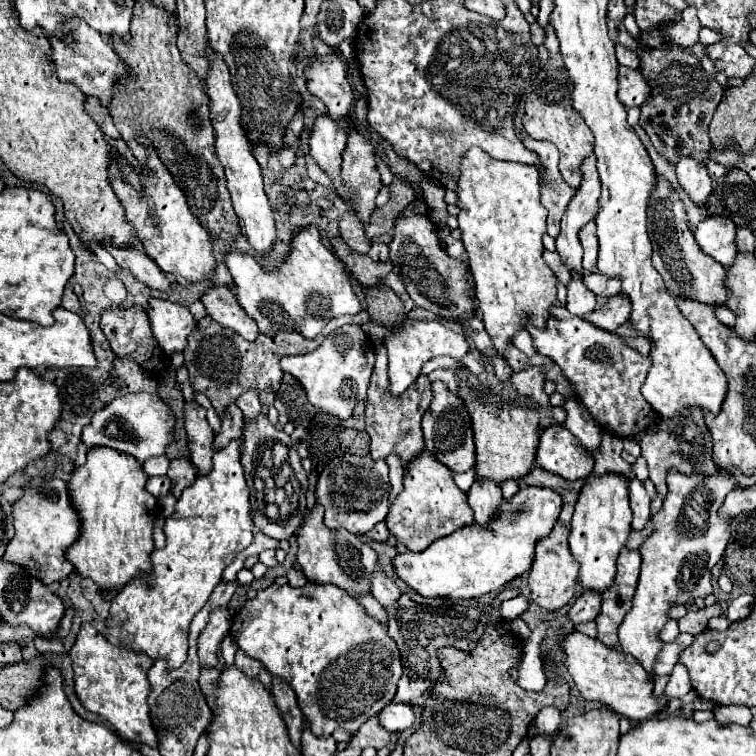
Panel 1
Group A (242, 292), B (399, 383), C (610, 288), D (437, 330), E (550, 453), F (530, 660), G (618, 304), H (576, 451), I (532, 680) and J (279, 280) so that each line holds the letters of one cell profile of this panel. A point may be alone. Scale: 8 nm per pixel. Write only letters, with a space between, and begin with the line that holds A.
A J
B D
C
E H
F I
G

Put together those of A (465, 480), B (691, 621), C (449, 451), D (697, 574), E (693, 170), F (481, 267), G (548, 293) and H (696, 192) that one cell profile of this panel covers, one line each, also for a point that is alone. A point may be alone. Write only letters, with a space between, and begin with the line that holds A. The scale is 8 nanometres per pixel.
A
B
C
D
E H
F G

